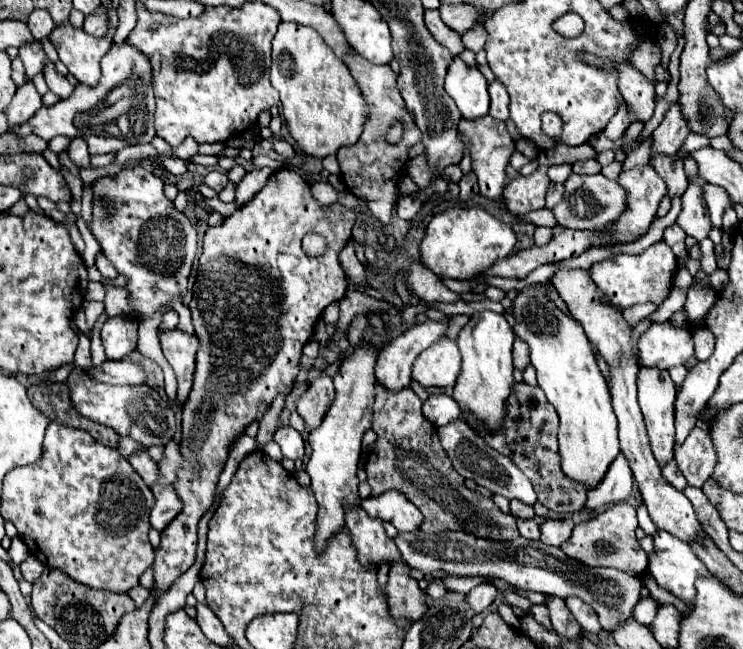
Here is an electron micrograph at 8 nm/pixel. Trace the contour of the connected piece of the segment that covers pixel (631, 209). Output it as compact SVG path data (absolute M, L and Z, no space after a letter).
M649 164L647 166L637 166L633 170L627 170L627 172L621 172L619 180L617 180L625 192L627 192L627 208L625 212L621 214L621 218L605 228L599 228L595 232L599 232L599 240L601 240L601 246L615 246L615 244L629 244L629 242L635 242L639 240L651 226L653 218L655 218L655 212L657 212L657 206L661 202L661 198L665 196L665 182L661 180L661 176L657 176L655 168L651 168Z

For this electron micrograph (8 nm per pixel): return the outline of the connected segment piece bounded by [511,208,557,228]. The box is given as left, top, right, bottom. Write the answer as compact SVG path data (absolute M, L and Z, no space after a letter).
M547 208L537 210L537 212L531 212L531 214L525 214L525 216L511 216L511 218L525 220L525 222L531 222L535 226L549 226L549 228L553 228L557 224L555 218L553 218L553 214L551 214L551 210L547 210Z

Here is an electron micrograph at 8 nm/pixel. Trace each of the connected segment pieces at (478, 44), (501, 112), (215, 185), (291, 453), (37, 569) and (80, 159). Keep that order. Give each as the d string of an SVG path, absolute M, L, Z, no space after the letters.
M477 24L471 30L467 30L461 38L463 38L465 48L469 48L473 52L479 52L479 50L483 50L483 44L487 40L487 32L485 32L485 28L481 24Z
M495 80L493 84L489 84L489 94L491 94L489 116L503 122L509 120L509 94L505 92L505 86L499 84L499 80Z
M213 170L213 172L209 172L207 176L205 176L205 180L203 180L207 186L211 186L215 192L221 192L225 186L227 186L227 176L223 174L223 172L217 172L217 170Z
M277 430L275 432L275 442L281 446L281 452L285 458L297 460L303 458L303 438L297 430Z
M31 556L25 560L25 562L21 562L21 574L23 574L23 578L27 580L27 582L35 582L39 576L41 576L41 572L43 572L43 564L39 562L39 560L33 560Z
M73 138L71 144L69 144L69 156L75 164L83 164L83 166L89 166L89 150L87 150L87 144L85 140L81 138Z

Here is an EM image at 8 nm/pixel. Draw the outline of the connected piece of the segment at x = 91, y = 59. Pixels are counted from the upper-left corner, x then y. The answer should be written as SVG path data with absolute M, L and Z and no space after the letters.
M109 12L111 20L111 32L107 38L93 38L83 28L75 28L71 24L55 26L49 40L53 42L59 60L69 68L69 72L89 86L97 84L101 72L99 72L99 60L109 50L113 42L113 30L117 28L117 12Z

